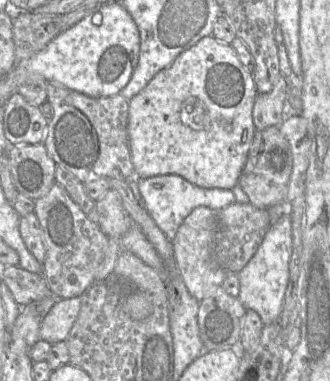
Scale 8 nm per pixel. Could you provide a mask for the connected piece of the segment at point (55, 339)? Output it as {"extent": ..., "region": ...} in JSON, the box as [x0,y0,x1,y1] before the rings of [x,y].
{"extent":[39,297,80,344],"region":[[[80,297],[58,299],[41,322],[39,339],[50,344],[66,341],[80,308]]]}

